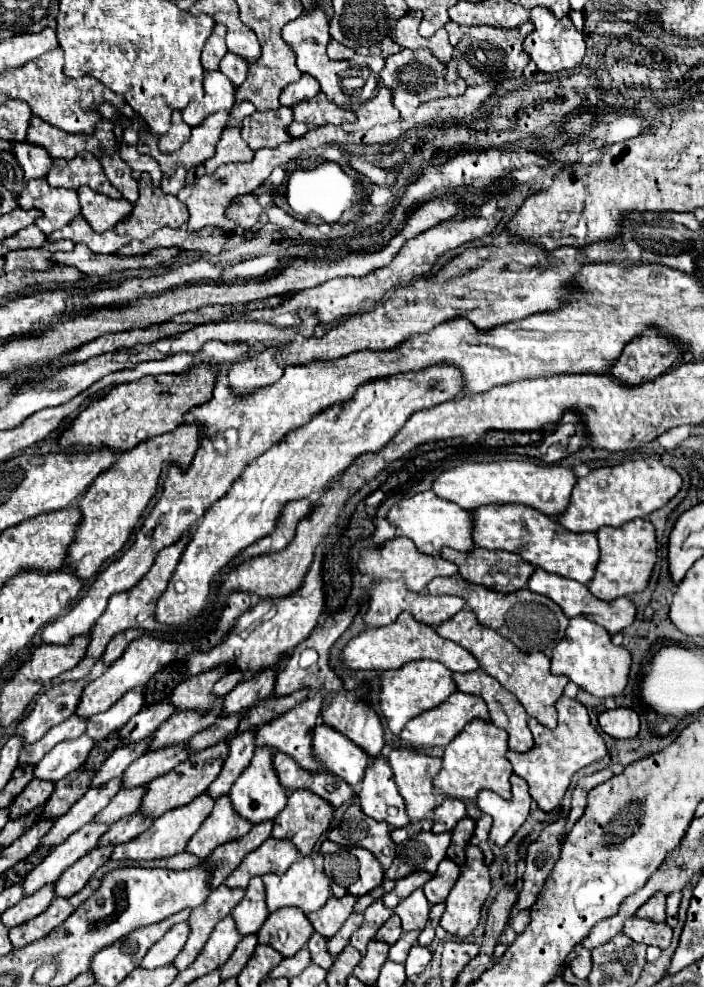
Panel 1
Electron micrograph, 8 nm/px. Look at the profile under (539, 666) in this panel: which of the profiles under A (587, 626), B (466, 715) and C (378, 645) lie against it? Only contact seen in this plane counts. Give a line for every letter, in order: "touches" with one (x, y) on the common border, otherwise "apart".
A: touches (557, 674)
B: apart
C: touches (459, 644)

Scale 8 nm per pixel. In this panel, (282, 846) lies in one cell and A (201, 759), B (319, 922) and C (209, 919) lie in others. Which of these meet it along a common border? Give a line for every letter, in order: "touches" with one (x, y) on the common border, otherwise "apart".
A: apart
B: apart
C: touches (234, 888)

